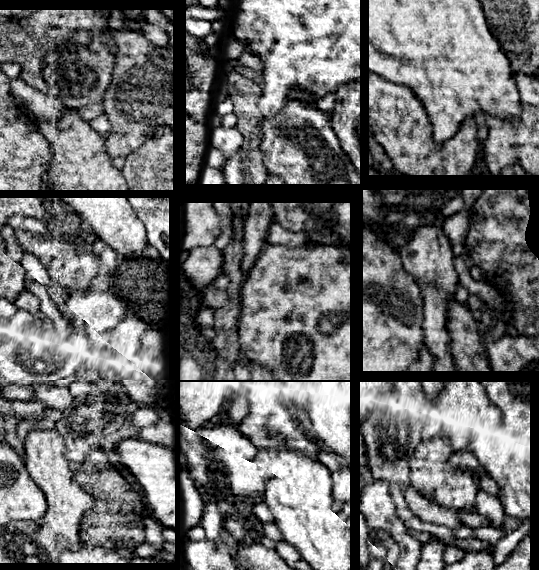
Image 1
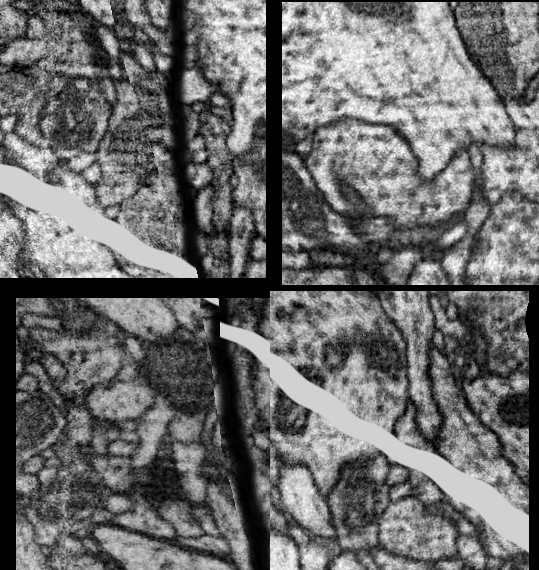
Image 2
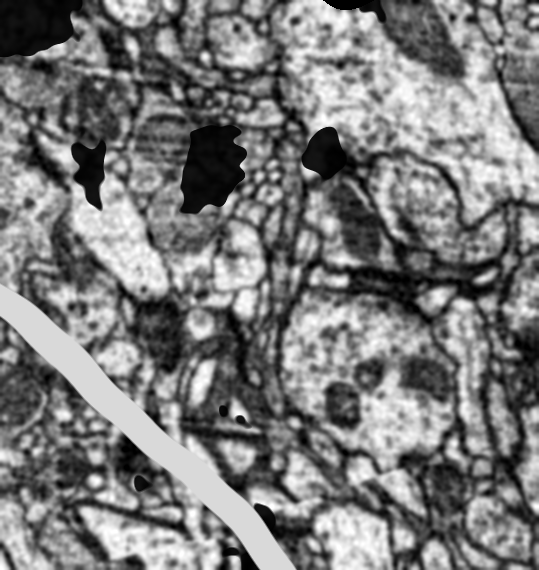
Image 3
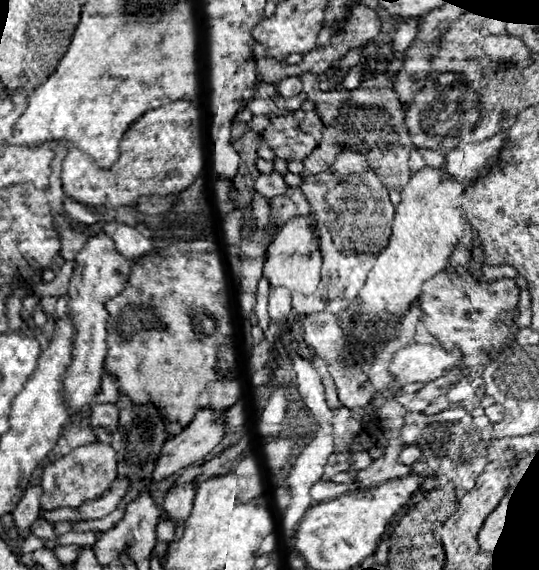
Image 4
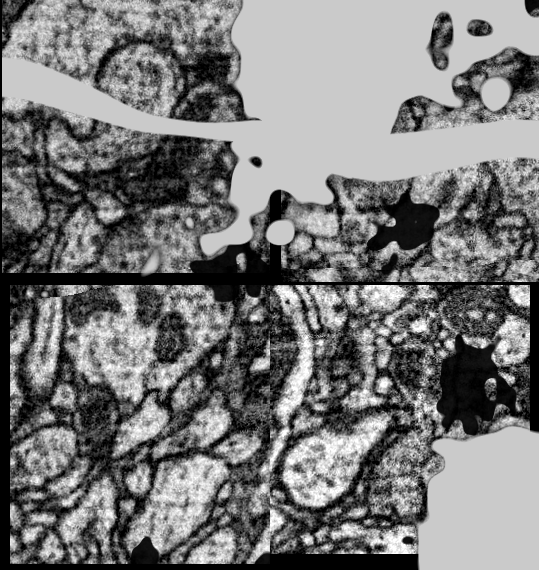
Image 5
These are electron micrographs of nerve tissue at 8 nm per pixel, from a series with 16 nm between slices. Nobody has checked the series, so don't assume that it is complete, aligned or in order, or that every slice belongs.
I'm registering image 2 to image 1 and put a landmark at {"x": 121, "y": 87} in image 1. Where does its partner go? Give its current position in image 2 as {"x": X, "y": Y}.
{"x": 116, "y": 134}

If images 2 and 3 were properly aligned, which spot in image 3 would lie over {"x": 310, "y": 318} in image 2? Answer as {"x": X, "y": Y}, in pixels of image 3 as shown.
{"x": 351, "y": 339}

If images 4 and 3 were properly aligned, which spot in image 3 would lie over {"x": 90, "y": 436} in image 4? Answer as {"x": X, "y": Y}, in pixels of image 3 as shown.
{"x": 492, "y": 490}

